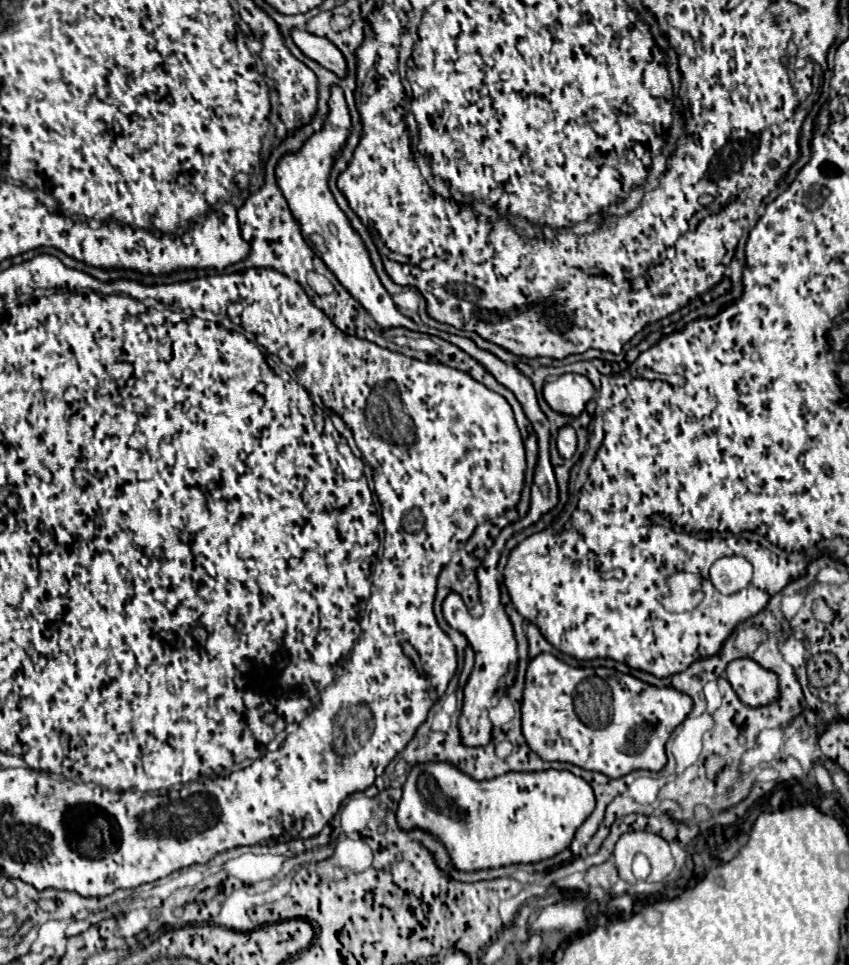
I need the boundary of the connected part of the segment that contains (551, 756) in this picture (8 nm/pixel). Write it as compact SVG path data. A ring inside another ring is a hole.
M540 653L526 671L526 689L522 703L522 731L544 761L566 761L608 777L622 777L636 769L660 771L666 765L664 745L670 733L686 719L692 699L672 687L652 687L632 675L616 669L576 669L550 653ZM590 675L602 677L612 689L612 719L604 727L588 727L574 713L572 693L576 685Z

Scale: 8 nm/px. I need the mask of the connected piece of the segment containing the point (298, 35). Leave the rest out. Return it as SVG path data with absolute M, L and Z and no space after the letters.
M292 29L290 35L306 57L310 57L316 63L320 63L322 67L334 71L338 77L344 77L346 59L334 43L330 43L326 37L318 37L306 29Z

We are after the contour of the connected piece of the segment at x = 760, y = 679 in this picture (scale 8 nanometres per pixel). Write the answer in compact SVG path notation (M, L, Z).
M752 659L730 661L726 667L726 679L742 703L750 707L772 703L778 697L778 677Z

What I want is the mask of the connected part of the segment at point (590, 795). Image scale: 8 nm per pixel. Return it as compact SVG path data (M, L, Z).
M448 761L416 763L402 787L404 795L398 807L398 825L402 829L426 829L434 833L450 851L452 863L460 871L478 871L512 863L536 863L564 851L576 829L594 811L594 791L570 771L540 771L540 773L504 773L492 781L476 781Z

